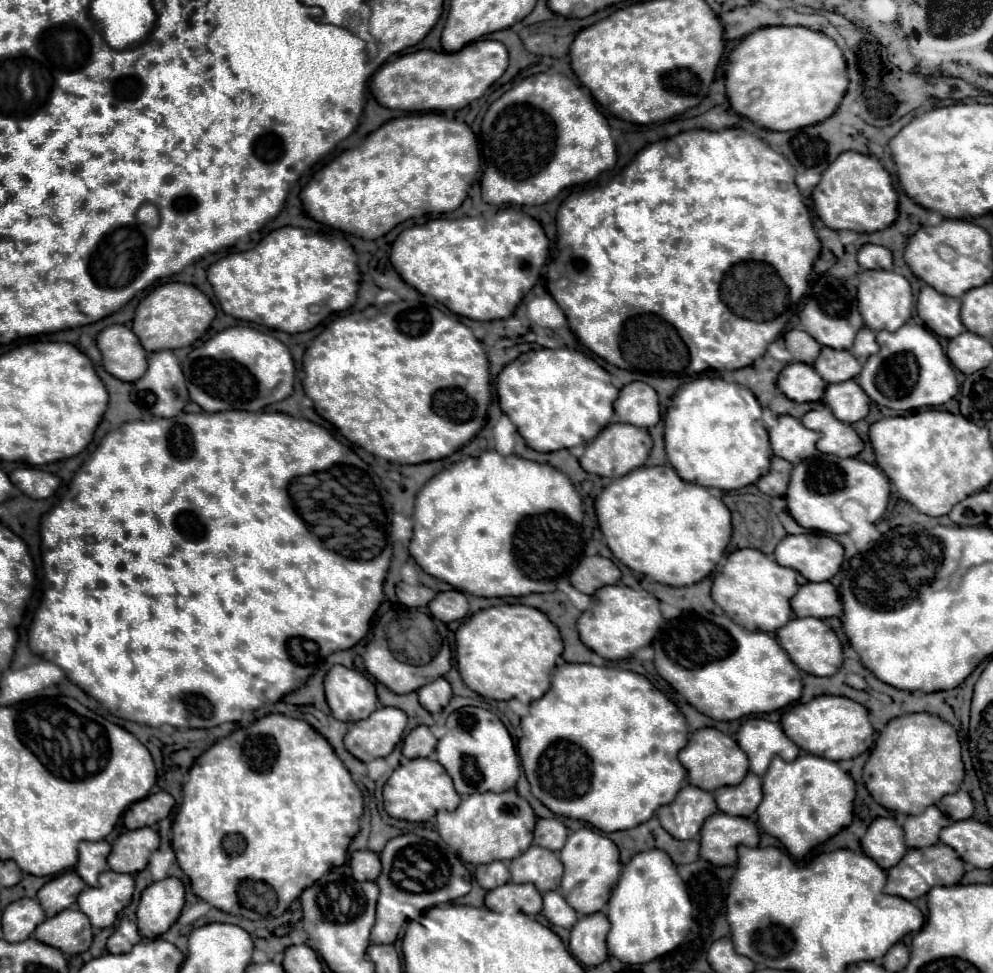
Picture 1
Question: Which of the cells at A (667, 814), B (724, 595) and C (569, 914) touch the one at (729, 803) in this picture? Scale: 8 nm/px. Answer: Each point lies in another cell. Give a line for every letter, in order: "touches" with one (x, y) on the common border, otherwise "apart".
A: touches (715, 801)
B: apart
C: apart

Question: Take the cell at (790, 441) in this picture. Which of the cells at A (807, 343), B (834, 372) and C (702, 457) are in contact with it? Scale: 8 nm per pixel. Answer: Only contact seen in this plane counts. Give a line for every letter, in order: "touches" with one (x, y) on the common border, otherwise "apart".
A: apart
B: apart
C: touches (769, 441)

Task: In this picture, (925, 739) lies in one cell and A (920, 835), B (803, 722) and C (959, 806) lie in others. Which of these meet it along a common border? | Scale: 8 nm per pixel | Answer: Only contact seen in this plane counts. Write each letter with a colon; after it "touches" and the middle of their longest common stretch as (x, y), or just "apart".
A: touches (920, 812)
B: touches (873, 743)
C: touches (948, 794)

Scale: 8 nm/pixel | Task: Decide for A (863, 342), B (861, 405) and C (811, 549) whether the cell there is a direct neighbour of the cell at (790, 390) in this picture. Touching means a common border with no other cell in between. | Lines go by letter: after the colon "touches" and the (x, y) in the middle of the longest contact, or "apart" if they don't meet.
A: apart
B: touches (824, 392)
C: apart

